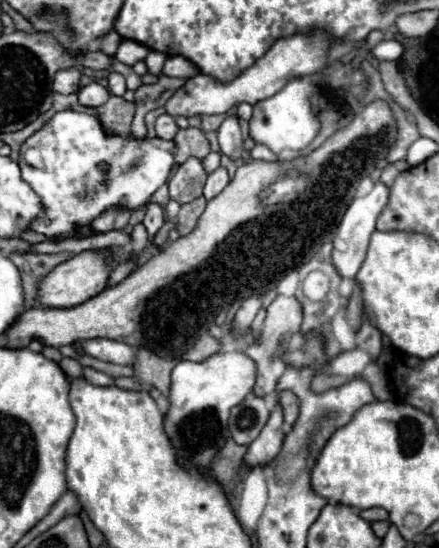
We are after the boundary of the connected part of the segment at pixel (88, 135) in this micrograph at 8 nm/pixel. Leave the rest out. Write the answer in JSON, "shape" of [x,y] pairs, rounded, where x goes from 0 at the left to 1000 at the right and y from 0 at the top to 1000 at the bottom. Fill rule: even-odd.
{"shape":[[[164,201],[132,204],[91,241],[68,248],[46,274],[50,325],[96,361],[96,372],[105,380],[105,398],[73,405],[68,416],[91,427],[105,427],[109,434],[141,434],[178,409],[200,412],[241,380],[269,376],[269,380],[310,383],[337,372],[342,358],[369,336],[378,336],[387,310],[396,303],[396,277],[401,277],[401,263],[392,255],[369,255],[369,252],[305,255],[305,252],[278,252],[278,248],[246,248],[237,245],[228,223],[214,212],[164,204]],[[228,296],[246,299],[246,314],[223,310]]]}

